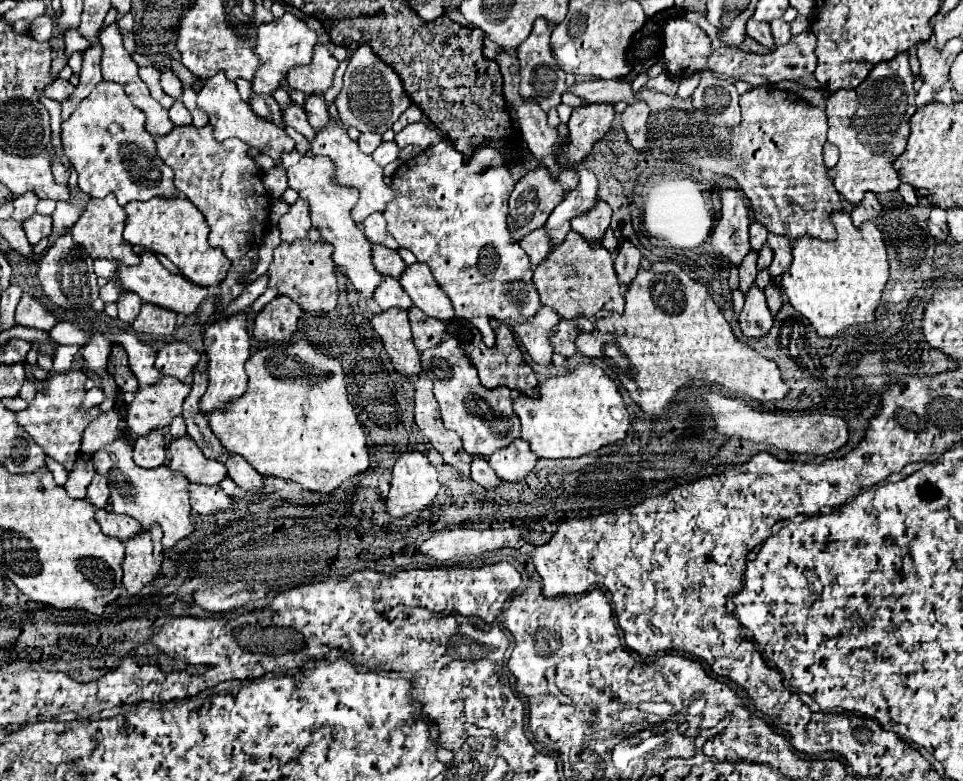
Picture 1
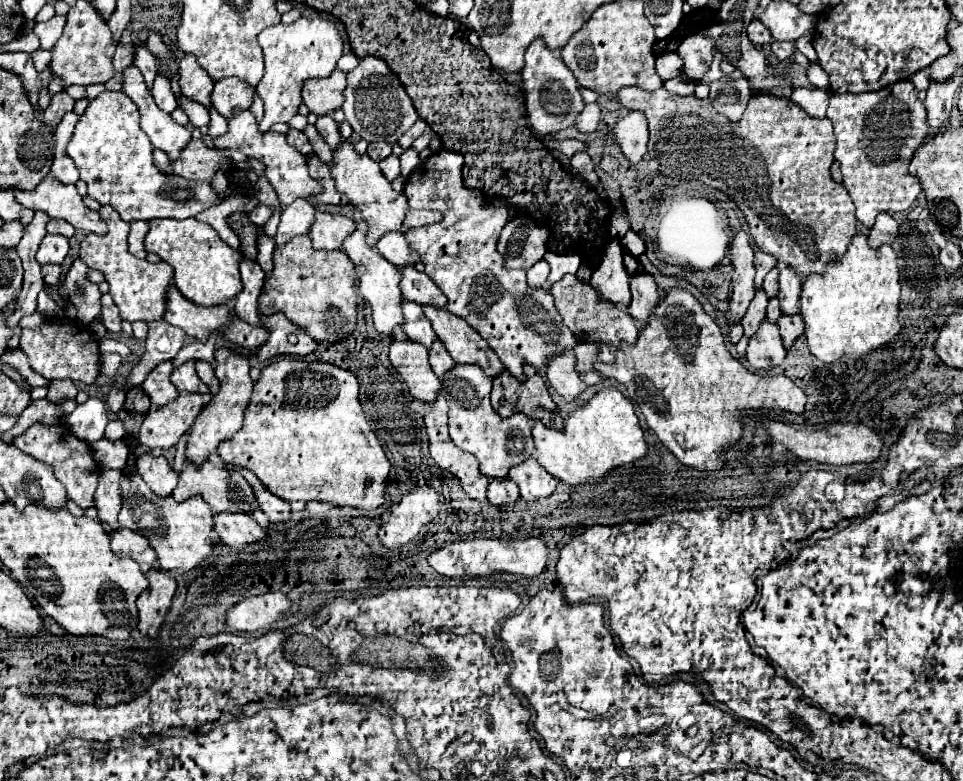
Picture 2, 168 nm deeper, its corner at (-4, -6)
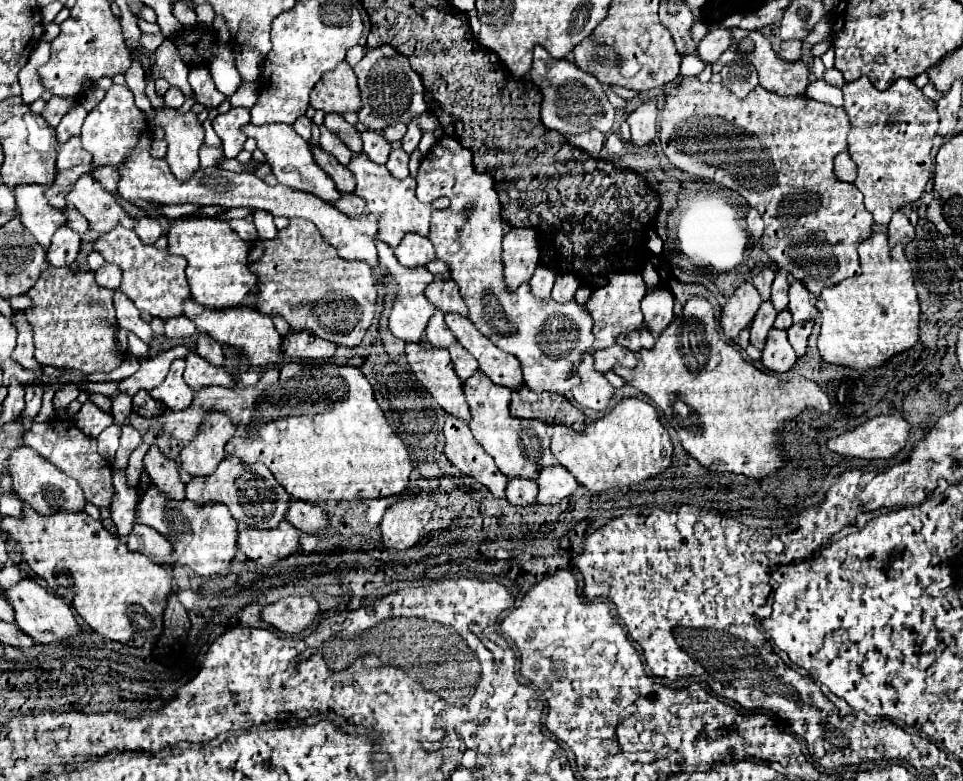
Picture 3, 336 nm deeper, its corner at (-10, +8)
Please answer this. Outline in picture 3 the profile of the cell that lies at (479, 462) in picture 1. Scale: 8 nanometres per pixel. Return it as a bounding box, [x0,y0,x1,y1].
[506,479,538,505]

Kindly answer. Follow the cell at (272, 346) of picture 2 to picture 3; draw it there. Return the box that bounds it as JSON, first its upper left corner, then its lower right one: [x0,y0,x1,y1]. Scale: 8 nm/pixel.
[282,329,336,359]

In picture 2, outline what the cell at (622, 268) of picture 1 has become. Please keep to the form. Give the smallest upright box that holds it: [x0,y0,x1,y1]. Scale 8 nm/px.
[628,273,660,327]

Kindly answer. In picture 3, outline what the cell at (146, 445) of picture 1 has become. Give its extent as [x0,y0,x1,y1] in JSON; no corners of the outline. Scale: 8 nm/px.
[144,445,184,501]

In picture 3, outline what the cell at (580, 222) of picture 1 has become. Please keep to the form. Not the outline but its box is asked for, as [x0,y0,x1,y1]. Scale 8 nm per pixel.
[586,273,646,351]

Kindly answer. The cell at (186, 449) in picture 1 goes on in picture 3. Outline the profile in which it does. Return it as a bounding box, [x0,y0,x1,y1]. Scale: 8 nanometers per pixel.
[186,457,290,529]

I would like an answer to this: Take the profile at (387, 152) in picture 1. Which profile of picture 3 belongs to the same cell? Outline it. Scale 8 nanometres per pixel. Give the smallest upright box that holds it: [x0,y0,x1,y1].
[386,149,410,179]

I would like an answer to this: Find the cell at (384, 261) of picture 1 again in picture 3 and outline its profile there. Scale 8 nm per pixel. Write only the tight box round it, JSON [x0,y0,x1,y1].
[426,277,466,315]

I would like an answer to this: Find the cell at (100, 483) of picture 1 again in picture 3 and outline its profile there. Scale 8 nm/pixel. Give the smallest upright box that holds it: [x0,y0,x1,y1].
[110,469,138,537]

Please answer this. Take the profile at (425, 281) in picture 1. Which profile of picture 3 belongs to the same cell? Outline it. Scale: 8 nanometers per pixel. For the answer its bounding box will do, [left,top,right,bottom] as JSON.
[444,313,522,389]

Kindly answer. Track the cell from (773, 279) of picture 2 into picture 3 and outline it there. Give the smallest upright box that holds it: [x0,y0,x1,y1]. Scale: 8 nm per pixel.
[770,269,788,311]

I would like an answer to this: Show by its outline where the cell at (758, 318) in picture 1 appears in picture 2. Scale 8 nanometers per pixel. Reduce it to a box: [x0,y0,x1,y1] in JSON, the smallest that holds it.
[746,319,786,371]

